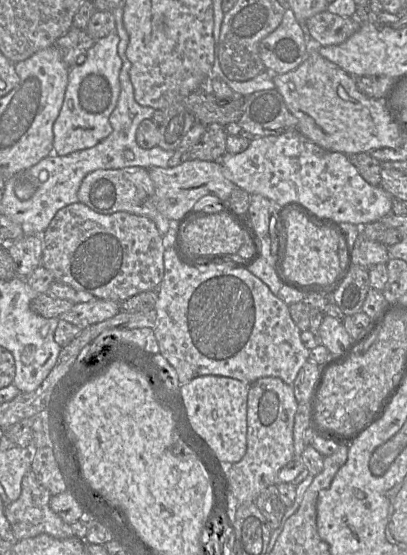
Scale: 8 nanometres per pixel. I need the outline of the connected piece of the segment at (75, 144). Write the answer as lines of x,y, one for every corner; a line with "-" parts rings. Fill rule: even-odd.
112,32
95,41
87,50
85,61
69,69
63,104
53,125
53,152
56,155
66,156
92,148
112,133
109,117
120,94
122,60
117,53
119,40
118,34

